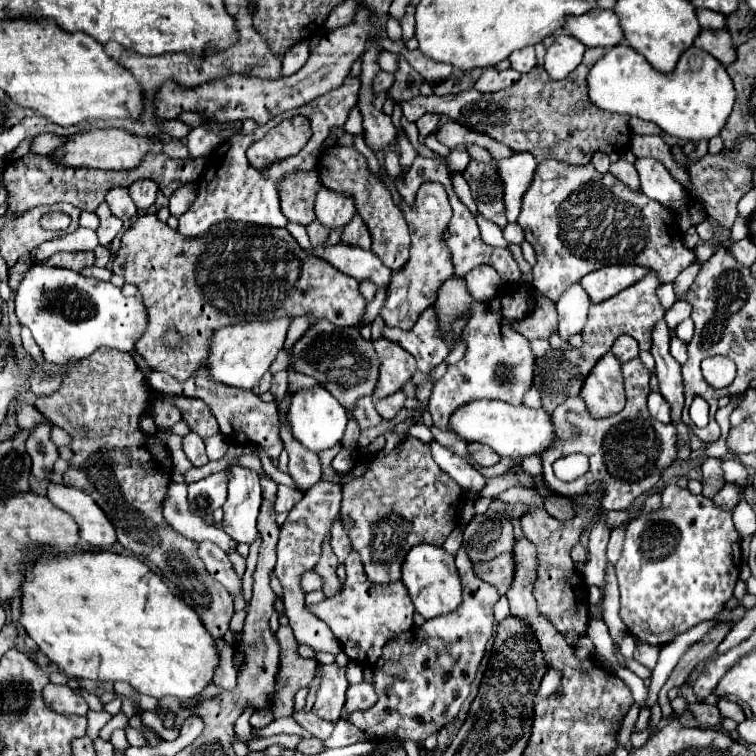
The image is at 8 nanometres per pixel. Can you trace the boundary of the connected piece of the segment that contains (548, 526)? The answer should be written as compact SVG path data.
M534 509L526 513L520 519L524 537L534 543L536 547L536 581L534 581L534 597L538 603L540 615L544 615L548 621L554 623L556 631L566 637L570 645L574 645L588 629L588 587L582 577L582 573L576 569L576 565L570 559L570 549L578 543L580 533L586 529L592 519L600 517L600 509L578 509L576 517L568 521L558 521L550 517L544 509Z

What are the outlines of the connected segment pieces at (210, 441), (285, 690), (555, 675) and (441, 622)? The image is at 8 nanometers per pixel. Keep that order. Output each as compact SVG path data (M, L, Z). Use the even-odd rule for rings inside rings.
M222 433L204 439L204 443L206 443L206 453L208 453L210 461L220 461L226 455L228 443L226 443L226 437Z
M280 637L280 669L276 675L274 693L274 717L290 717L294 711L294 695L298 689L308 687L314 679L316 661L302 659L298 655L298 643L294 637Z
M554 668L549 669L540 683L535 699L546 698L554 693L560 684L560 679L561 672L559 670Z
M460 547L456 555L456 567L464 587L462 605L448 615L440 615L420 627L412 627L404 635L386 643L382 657L374 663L378 703L368 711L356 711L340 717L334 723L332 735L324 741L324 751L332 747L346 747L356 741L374 741L384 735L394 735L398 739L410 737L414 743L420 743L440 727L454 721L460 705L470 693L486 643L492 637L492 609L500 599L494 585L488 585L474 575L472 563L464 551L466 549Z

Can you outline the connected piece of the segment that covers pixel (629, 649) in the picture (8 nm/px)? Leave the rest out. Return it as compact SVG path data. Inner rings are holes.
M624 635L622 641L616 645L616 649L618 649L618 653L620 653L622 657L632 657L632 653L634 653L634 649L636 649L634 637L632 637L632 635Z

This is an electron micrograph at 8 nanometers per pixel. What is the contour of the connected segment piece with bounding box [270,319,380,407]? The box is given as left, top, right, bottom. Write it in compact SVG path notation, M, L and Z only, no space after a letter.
M326 319L318 321L296 341L292 355L286 349L282 349L276 355L274 363L270 365L270 373L288 371L290 363L294 371L310 375L316 381L320 381L320 385L326 387L344 407L354 405L356 399L364 395L372 395L380 367L378 355L372 349L372 341L364 341L356 327L334 327Z

